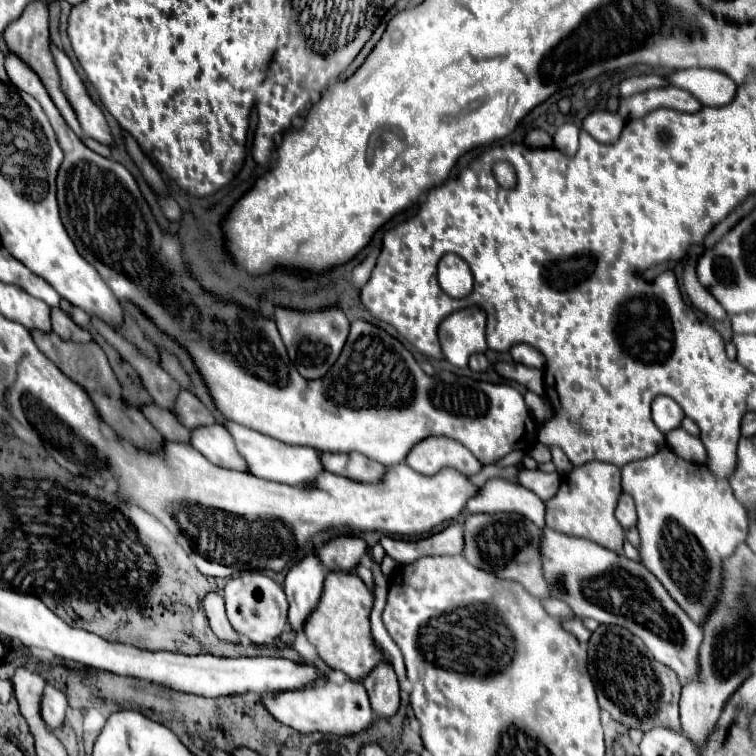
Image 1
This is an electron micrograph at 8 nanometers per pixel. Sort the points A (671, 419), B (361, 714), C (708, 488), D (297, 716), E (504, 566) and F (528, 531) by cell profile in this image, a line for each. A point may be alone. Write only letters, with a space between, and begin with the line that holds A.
A
B D
C
E F

